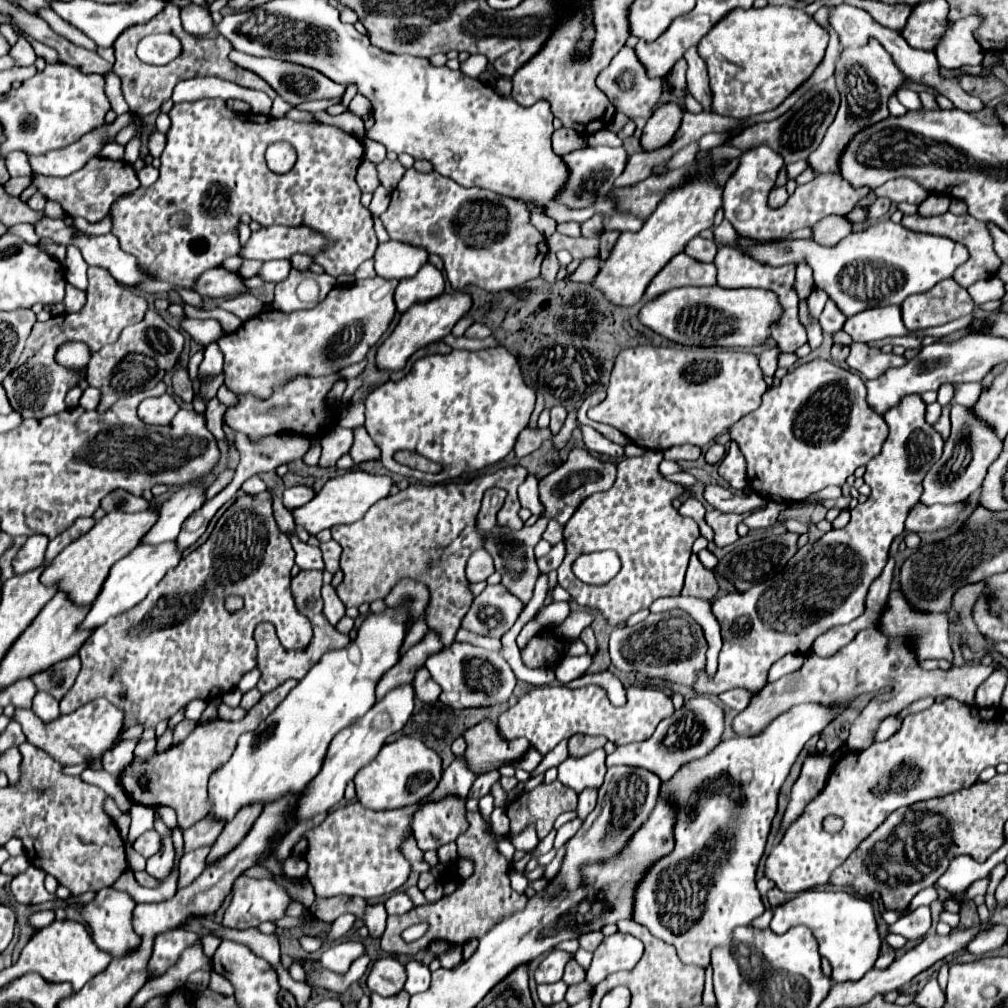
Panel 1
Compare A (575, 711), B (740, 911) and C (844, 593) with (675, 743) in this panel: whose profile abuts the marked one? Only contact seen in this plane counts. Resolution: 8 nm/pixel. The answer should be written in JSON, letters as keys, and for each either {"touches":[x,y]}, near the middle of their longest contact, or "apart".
{"A":{"touches":[652,732]},"B":{"touches":[692,760]},"C":{"touches":[705,694]}}

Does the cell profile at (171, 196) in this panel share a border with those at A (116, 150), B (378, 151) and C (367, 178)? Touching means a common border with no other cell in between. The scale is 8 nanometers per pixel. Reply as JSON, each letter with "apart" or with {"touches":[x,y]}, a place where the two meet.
{"A":"apart","B":{"touches":[362,147]},"C":{"touches":[355,176]}}

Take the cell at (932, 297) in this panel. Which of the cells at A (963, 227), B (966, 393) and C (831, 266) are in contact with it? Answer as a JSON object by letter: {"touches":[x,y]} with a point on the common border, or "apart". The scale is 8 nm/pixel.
{"A":{"touches":[959,283]},"B":"apart","C":{"touches":[925,291]}}

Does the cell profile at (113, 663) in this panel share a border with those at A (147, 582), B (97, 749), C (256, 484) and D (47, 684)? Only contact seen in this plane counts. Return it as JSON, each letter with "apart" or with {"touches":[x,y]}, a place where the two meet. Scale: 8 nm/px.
{"A":{"touches":[142,600]},"B":{"touches":[108,701]},"C":{"touches":[251,493]},"D":{"touches":[76,676]}}

